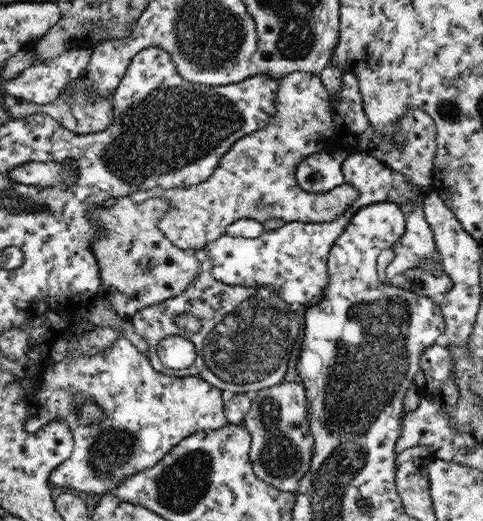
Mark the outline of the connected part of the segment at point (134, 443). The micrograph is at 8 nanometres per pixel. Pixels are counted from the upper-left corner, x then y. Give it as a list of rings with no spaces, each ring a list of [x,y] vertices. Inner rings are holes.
[[[120,336],[110,348],[96,352],[96,356],[66,356],[57,363],[50,364],[41,374],[41,385],[34,395],[27,395],[28,419],[25,423],[26,431],[35,433],[42,430],[54,420],[64,420],[73,434],[73,452],[70,458],[56,466],[48,482],[54,486],[62,486],[70,490],[102,495],[111,492],[120,481],[132,476],[148,467],[153,467],[166,454],[170,453],[184,438],[202,430],[218,430],[227,426],[226,416],[223,414],[224,402],[221,391],[197,376],[176,377],[158,372],[140,353],[136,346],[126,337]],[[92,401],[105,411],[105,420],[91,423],[88,427],[80,425],[77,406],[81,402]]]

